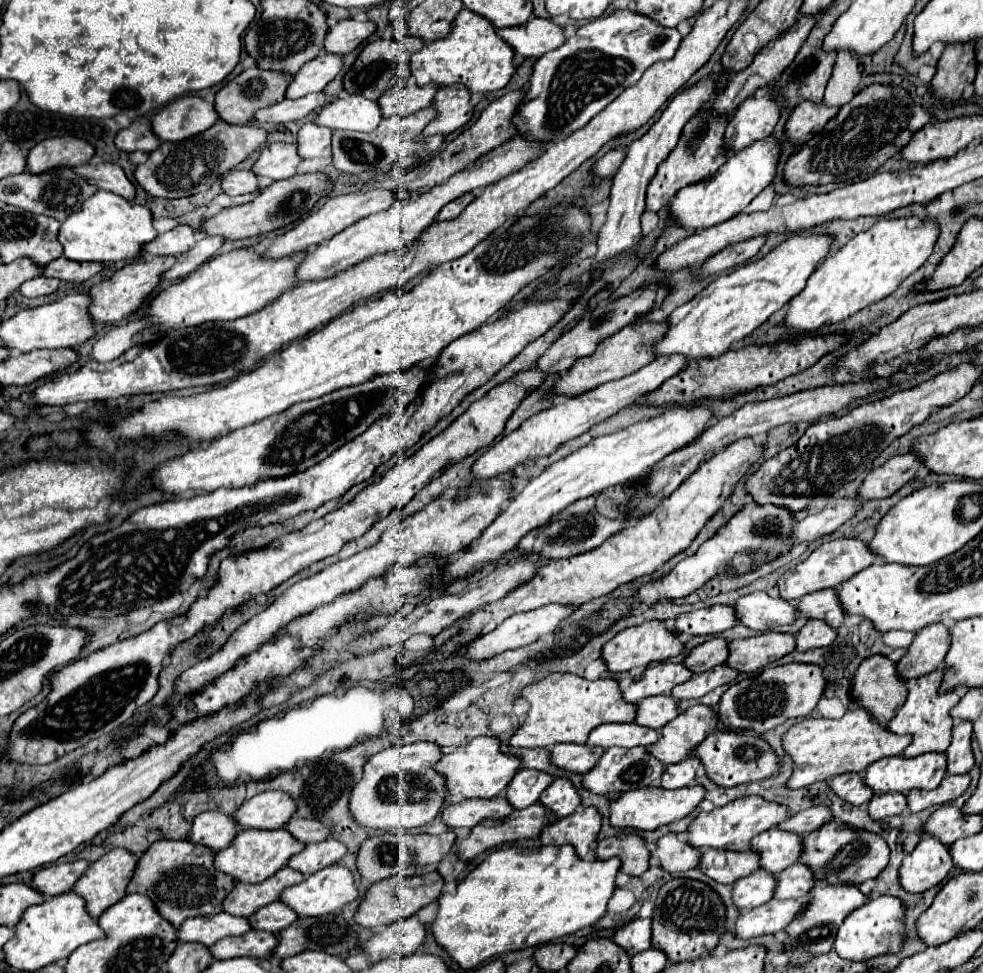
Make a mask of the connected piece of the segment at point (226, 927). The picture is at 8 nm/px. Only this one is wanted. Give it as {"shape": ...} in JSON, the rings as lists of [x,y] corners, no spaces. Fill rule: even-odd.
{"shape":[[[221,912],[221,914],[213,914],[213,916],[185,920],[177,930],[177,938],[181,942],[199,942],[203,946],[213,946],[221,938],[239,936],[249,930],[251,930],[251,926],[249,926],[247,918],[239,918],[239,916]]]}

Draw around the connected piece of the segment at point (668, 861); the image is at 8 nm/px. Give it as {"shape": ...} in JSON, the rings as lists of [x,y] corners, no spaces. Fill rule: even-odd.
{"shape":[[[665,834],[663,838],[659,838],[657,848],[651,852],[651,856],[657,856],[659,866],[665,872],[683,872],[699,864],[699,850],[691,848],[677,834]]]}

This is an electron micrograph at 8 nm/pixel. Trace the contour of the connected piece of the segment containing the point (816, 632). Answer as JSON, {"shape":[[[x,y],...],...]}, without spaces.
{"shape":[[[809,620],[801,632],[795,636],[795,650],[811,650],[811,648],[821,648],[829,646],[837,638],[835,630],[829,628],[825,622],[819,620]]]}

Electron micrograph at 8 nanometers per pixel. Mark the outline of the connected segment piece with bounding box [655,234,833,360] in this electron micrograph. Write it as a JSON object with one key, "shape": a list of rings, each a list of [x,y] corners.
{"shape":[[[827,234],[793,236],[793,238],[785,240],[785,242],[781,242],[779,246],[775,246],[765,258],[755,260],[755,262],[747,262],[743,266],[737,266],[729,274],[721,274],[715,282],[711,282],[707,288],[703,288],[691,302],[677,308],[667,318],[669,320],[669,330],[667,330],[665,338],[655,346],[655,352],[657,354],[681,352],[681,354],[687,356],[687,360],[723,354],[725,350],[731,348],[733,342],[743,340],[745,336],[749,336],[753,330],[757,330],[761,324],[765,324],[773,312],[781,310],[793,296],[797,296],[805,288],[809,276],[829,256],[831,242],[833,242],[833,238],[827,236]]]}

